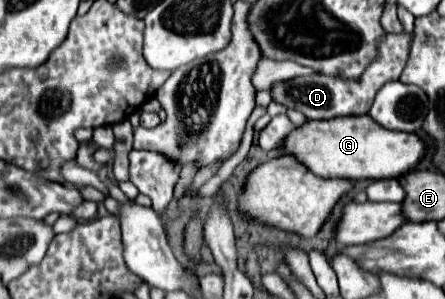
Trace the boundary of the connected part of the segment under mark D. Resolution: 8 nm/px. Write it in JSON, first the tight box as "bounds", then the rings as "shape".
{"bounds":[272,32,414,120],"shape":[[[400,32],[400,34],[388,34],[384,42],[380,44],[380,58],[368,66],[368,70],[362,74],[360,80],[342,80],[332,78],[324,74],[310,74],[302,78],[294,78],[288,82],[280,82],[272,88],[272,98],[276,102],[282,102],[288,108],[294,108],[302,112],[308,120],[328,120],[336,116],[362,116],[372,106],[372,100],[376,92],[392,80],[398,80],[406,62],[408,62],[408,48],[412,44],[414,32]]]}

